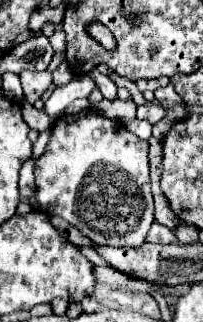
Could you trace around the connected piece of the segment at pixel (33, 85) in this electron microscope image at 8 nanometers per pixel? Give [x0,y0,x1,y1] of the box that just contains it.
[19,53,64,103]

